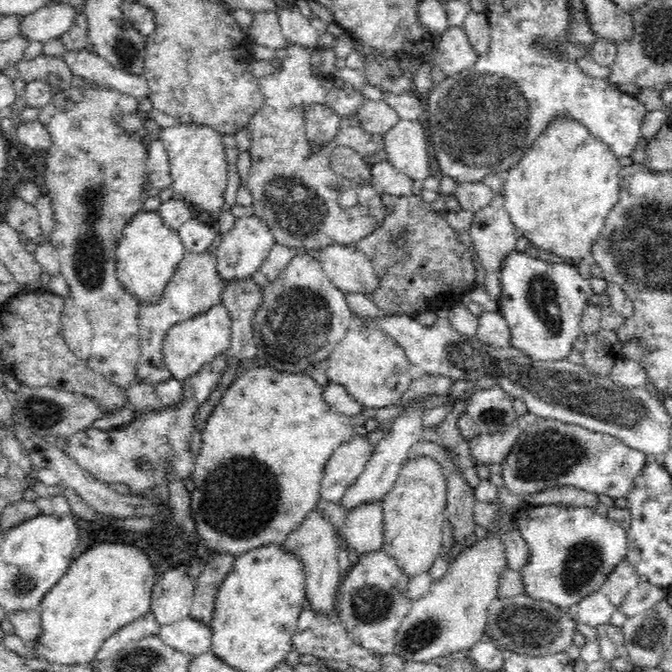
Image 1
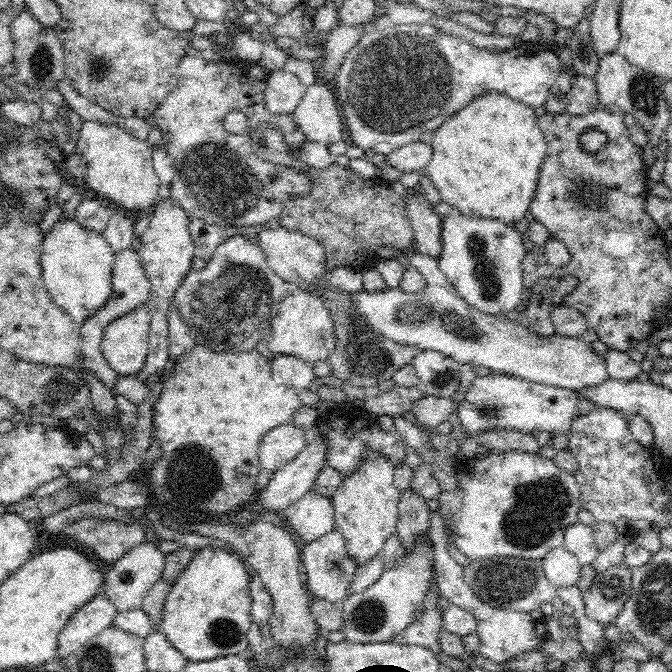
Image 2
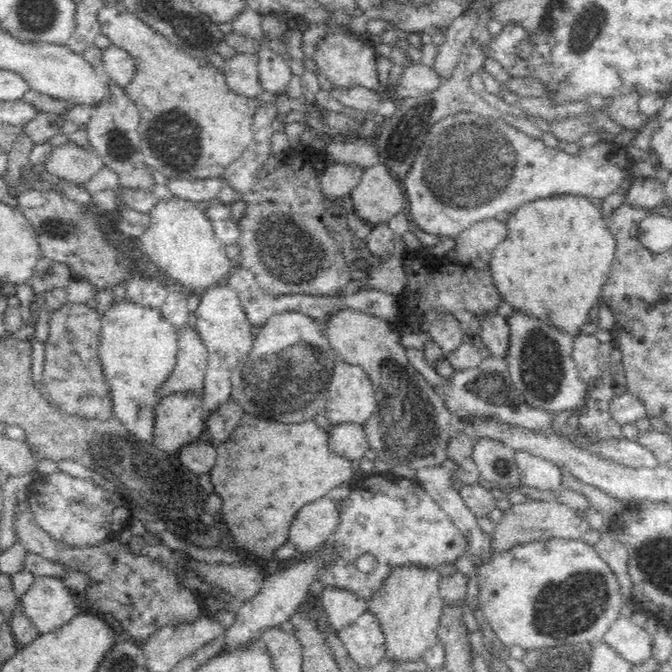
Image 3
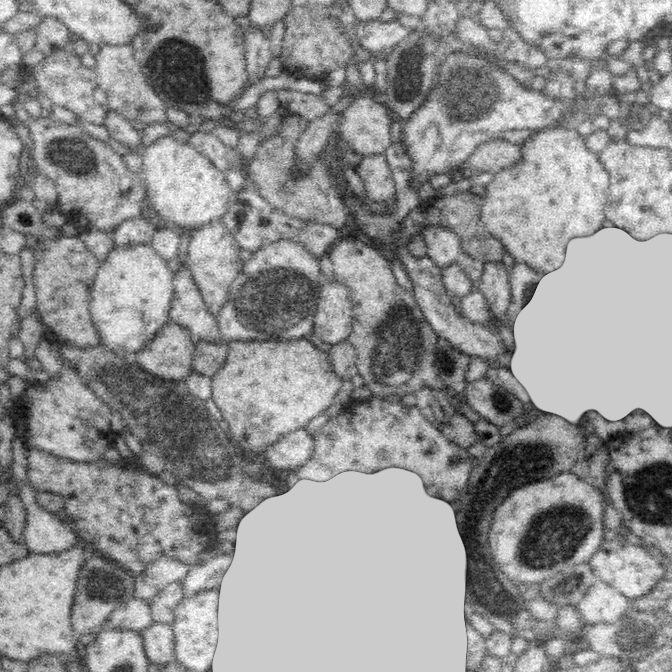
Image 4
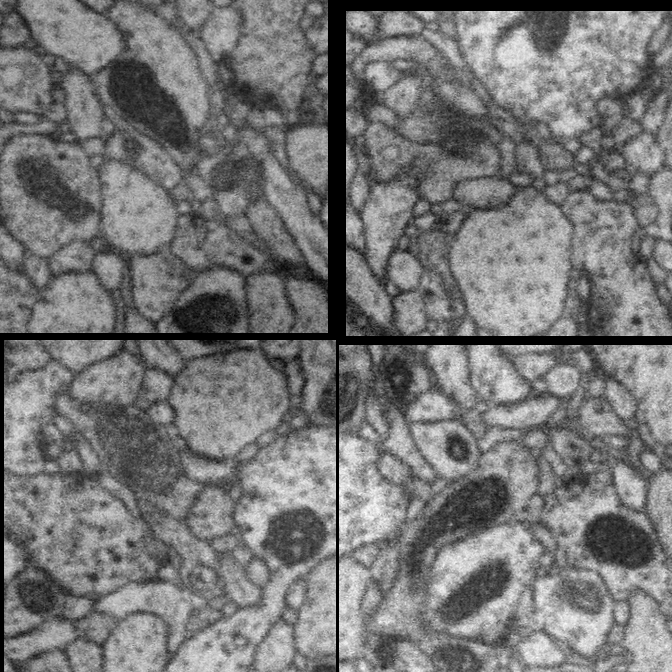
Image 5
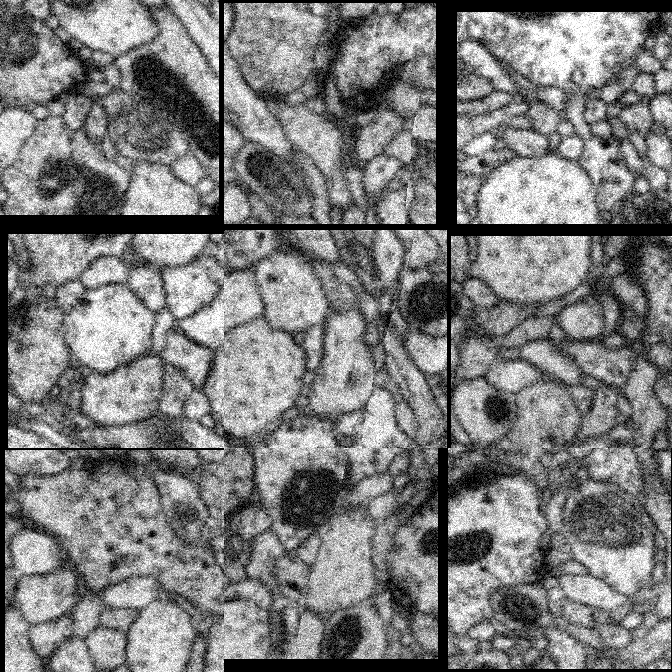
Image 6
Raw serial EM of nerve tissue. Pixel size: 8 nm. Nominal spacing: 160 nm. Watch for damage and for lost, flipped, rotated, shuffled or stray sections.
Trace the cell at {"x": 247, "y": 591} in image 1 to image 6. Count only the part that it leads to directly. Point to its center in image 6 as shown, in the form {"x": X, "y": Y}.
{"x": 160, "y": 643}

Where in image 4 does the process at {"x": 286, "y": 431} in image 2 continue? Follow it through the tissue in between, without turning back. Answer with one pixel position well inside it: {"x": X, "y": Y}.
{"x": 290, "y": 452}

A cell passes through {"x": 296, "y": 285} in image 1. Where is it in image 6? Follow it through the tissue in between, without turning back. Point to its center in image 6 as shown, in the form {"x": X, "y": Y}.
{"x": 235, "y": 299}

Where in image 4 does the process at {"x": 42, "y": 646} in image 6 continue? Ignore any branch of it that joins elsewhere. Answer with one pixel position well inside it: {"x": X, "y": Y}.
{"x": 136, "y": 616}

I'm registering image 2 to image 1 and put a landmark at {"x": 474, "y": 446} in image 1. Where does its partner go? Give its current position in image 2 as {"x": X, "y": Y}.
{"x": 417, "y": 406}

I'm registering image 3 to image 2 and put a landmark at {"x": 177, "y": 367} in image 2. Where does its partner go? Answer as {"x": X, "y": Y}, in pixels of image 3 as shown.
{"x": 226, "y": 432}

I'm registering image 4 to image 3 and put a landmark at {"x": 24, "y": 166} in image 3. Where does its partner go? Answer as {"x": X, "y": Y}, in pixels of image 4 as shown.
{"x": 20, "y": 85}

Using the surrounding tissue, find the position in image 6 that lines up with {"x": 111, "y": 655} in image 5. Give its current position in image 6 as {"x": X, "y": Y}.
{"x": 139, "y": 638}

